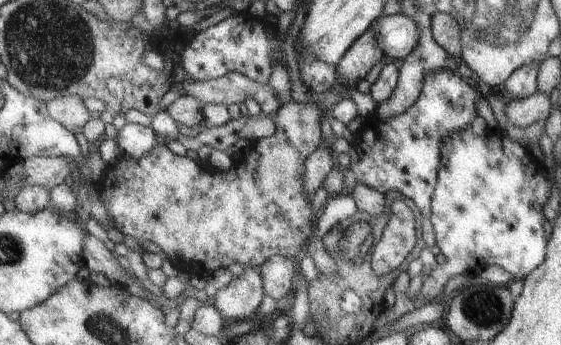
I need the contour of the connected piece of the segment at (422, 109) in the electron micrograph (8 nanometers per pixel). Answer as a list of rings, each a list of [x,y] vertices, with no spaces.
[[[436,70],[427,72],[421,81],[421,93],[417,100],[405,109],[401,114],[390,118],[387,122],[381,122],[373,113],[366,116],[366,120],[354,135],[354,151],[357,159],[350,163],[348,169],[355,175],[356,181],[375,189],[379,194],[387,191],[397,191],[404,197],[412,200],[422,217],[429,217],[429,205],[432,201],[433,189],[437,181],[437,169],[440,167],[439,151],[441,141],[456,131],[461,131],[468,123],[471,123],[476,115],[474,99],[476,93],[470,85],[466,85],[454,71]]]

